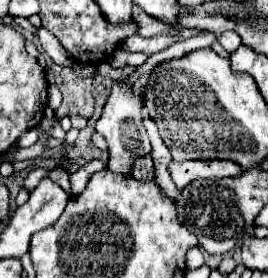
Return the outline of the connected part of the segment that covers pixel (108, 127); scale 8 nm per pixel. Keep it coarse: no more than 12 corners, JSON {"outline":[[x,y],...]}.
{"outline":[[115,81],[95,129],[107,169],[131,175],[151,153],[143,95]]}

